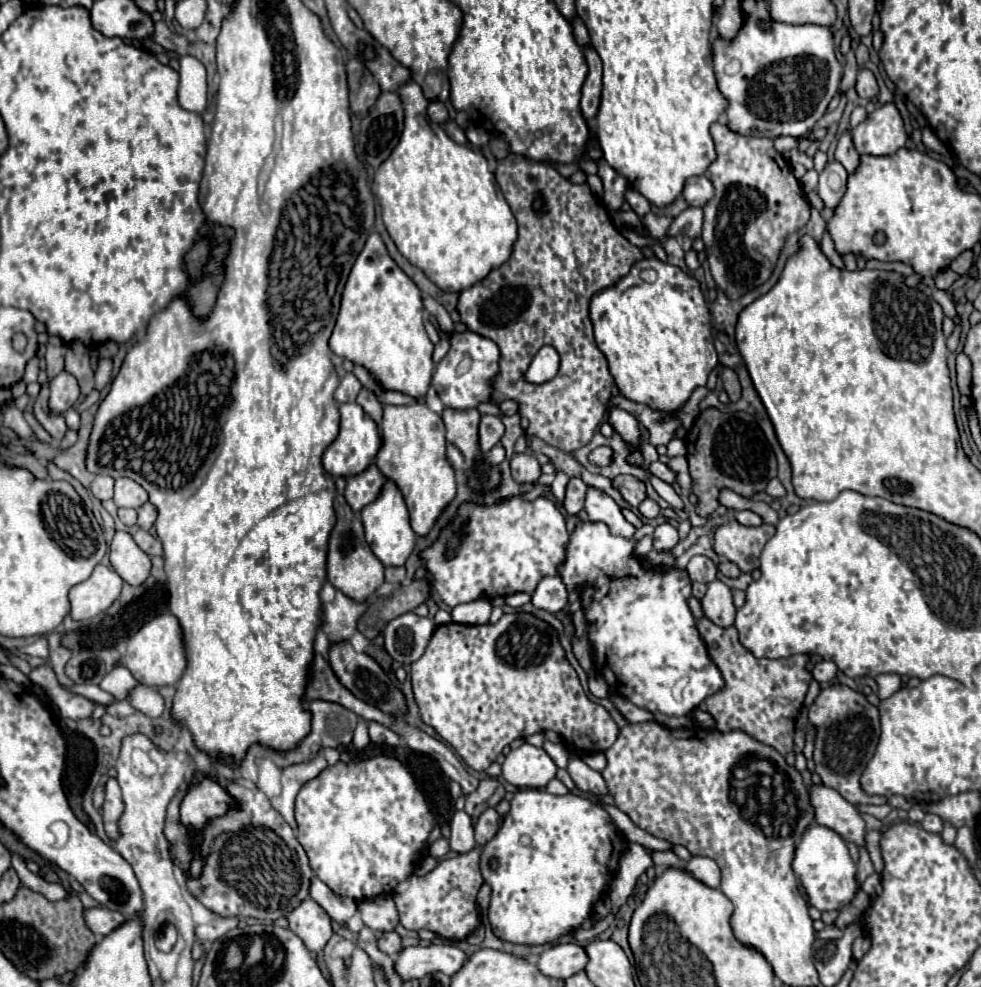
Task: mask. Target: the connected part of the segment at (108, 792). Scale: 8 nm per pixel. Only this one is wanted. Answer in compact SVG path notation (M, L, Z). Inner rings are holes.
M109 777L105 787L105 803L103 803L103 821L105 833L111 841L119 839L119 817L123 815L123 799L121 789L115 777Z

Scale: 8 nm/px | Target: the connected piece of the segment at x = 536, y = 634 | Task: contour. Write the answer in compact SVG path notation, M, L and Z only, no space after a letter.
M521 611L505 613L495 625L439 625L423 657L411 665L411 687L421 721L433 727L475 771L485 771L513 739L525 739L547 729L557 731L565 747L581 753L581 757L607 751L619 735L611 715L599 703L587 699L555 631L545 621Z

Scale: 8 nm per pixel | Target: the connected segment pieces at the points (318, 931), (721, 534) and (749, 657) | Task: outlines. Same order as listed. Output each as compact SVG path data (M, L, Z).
M305 899L299 907L295 907L289 915L289 929L299 935L305 943L305 947L311 953L319 953L323 951L323 947L327 945L327 941L333 935L331 929L331 919L327 917L327 913L311 899Z
M729 521L727 525L717 527L713 549L717 555L733 561L739 565L743 573L751 573L759 567L759 555L763 545L775 535L773 525L759 525L759 527L745 527L737 521Z
M699 619L697 627L703 641L707 643L709 655L725 679L725 689L713 697L707 697L699 709L717 721L719 731L739 729L757 741L775 747L781 755L793 751L795 717L813 679L807 671L809 655L793 655L787 659L757 659L751 651L739 645L735 627L719 627L709 619Z

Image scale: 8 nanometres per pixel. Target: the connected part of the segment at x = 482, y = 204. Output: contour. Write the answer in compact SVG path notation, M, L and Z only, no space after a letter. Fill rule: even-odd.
M409 81L397 93L405 107L405 129L399 145L391 151L391 157L387 157L375 171L372 192L381 201L383 223L403 257L419 267L439 289L459 293L487 277L491 269L503 265L511 257L511 247L517 239L517 223L495 183L487 159L471 147L455 143L437 123L429 121L429 101L423 97L421 87L415 81Z

